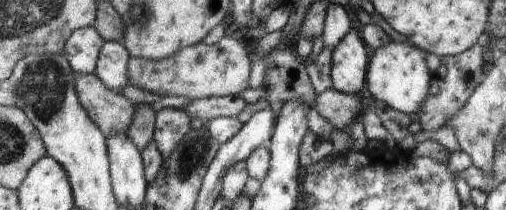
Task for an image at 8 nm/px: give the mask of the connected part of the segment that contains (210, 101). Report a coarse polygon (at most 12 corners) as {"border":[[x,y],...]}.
{"border":[[240,96],[190,101],[184,111],[206,123],[237,118],[246,105]]}

